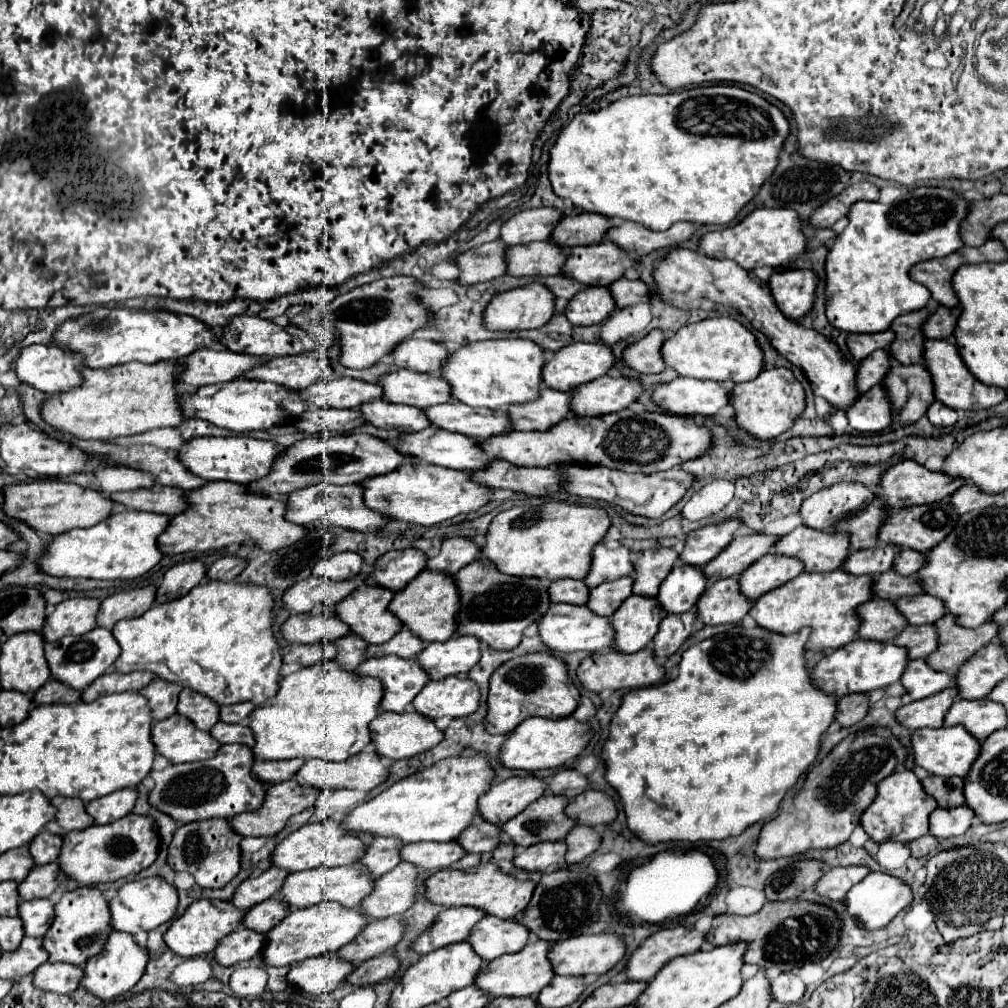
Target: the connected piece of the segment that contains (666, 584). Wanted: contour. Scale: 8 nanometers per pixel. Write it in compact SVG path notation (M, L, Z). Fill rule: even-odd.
M676 563L668 577L662 581L656 601L668 613L686 613L696 605L696 597L706 589L706 577L700 569Z

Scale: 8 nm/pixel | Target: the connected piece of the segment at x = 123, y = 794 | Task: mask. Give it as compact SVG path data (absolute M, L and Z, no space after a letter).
M120 789L116 793L110 793L106 797L94 799L86 803L86 813L94 819L96 825L112 823L132 811L136 803L136 791L134 789Z

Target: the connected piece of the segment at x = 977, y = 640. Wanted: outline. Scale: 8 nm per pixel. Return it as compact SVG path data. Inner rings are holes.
M946 613L942 619L934 623L938 633L938 649L926 657L926 663L934 671L952 673L964 663L976 649L988 645L996 637L996 625L994 621L982 623L976 629L964 629L952 621L950 613Z

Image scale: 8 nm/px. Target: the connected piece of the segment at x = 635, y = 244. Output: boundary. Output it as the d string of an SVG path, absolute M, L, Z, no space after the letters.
M626 221L620 227L612 227L608 231L608 239L620 245L622 249L628 249L632 257L642 257L658 249L672 249L678 247L680 243L688 241L696 233L696 225L688 221L674 223L666 231L652 231L646 229L640 223Z

